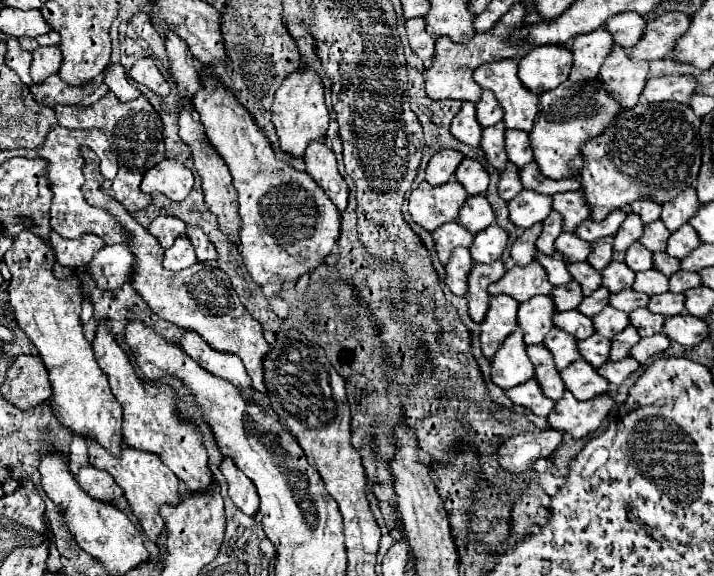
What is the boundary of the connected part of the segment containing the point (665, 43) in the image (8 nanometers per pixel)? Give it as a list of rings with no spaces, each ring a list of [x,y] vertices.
[[[683,12],[661,14],[647,22],[641,40],[627,50],[631,60],[661,60],[669,58],[675,38],[685,34],[689,26],[689,16]]]

